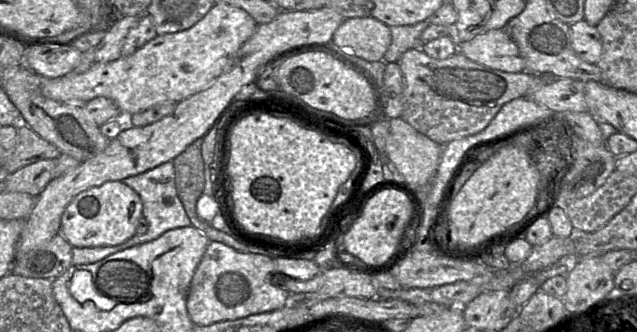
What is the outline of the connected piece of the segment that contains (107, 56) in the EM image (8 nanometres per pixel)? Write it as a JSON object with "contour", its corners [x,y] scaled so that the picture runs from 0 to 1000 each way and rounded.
{"contour":[[[193,48],[149,142],[149,193],[163,193],[192,172],[192,142],[203,93],[218,66],[220,48]]]}

